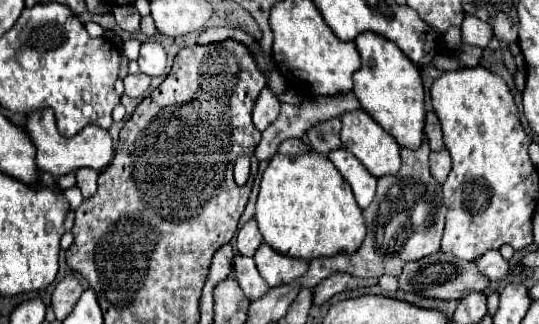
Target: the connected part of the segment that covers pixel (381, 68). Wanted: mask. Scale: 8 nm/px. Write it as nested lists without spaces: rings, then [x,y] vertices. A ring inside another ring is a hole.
[[[360,34],[356,38],[362,56],[362,68],[354,74],[354,94],[366,110],[396,142],[400,148],[416,150],[424,140],[424,86],[420,68],[390,40],[378,34]]]

